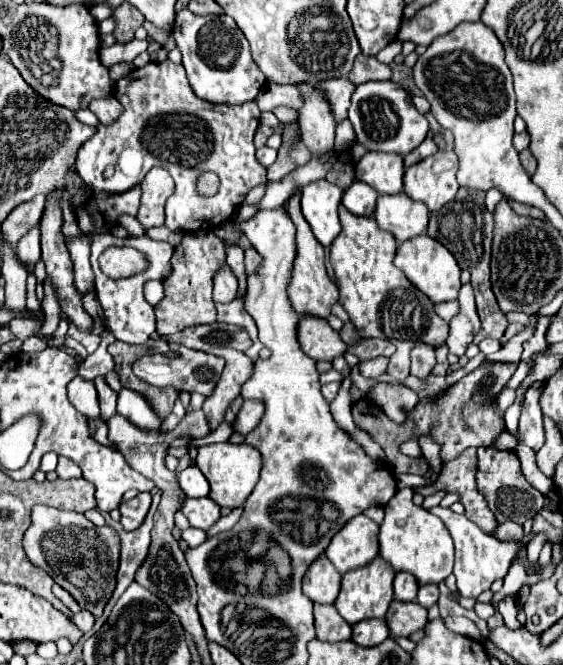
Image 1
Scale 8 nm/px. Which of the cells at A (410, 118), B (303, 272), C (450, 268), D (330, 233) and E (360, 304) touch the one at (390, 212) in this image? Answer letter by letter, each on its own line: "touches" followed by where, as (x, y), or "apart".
A: apart
B: apart
C: touches (411, 238)
D: apart
E: touches (385, 230)

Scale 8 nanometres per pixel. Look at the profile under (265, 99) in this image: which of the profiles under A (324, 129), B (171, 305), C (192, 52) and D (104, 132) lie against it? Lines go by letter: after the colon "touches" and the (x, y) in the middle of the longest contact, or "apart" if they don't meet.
A: touches (303, 97)
B: apart
C: touches (259, 90)
D: touches (257, 105)

